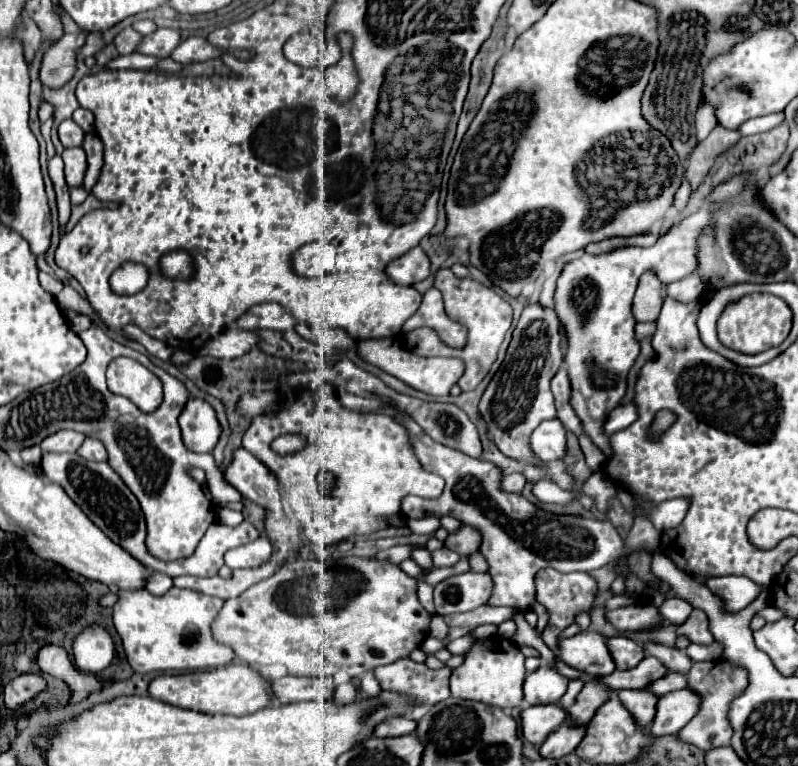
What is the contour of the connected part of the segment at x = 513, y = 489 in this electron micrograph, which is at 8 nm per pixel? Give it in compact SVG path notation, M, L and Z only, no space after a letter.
M511 474L511 476L503 476L501 480L501 488L503 492L509 492L509 494L519 494L525 486L525 478L523 474Z

